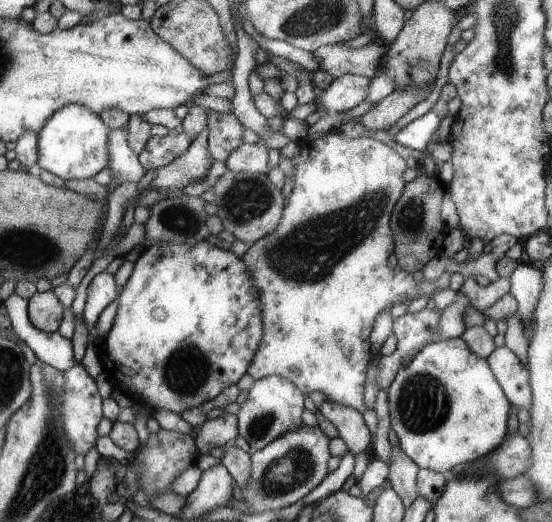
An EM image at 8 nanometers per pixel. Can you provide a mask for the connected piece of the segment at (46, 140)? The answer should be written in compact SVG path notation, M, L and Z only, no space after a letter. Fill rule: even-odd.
M65 104L37 133L38 170L47 170L63 180L93 178L111 162L110 126L99 113L81 104Z

